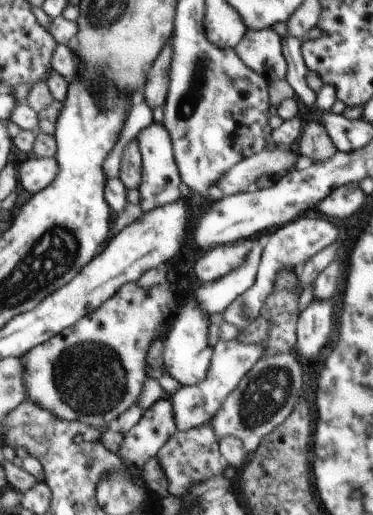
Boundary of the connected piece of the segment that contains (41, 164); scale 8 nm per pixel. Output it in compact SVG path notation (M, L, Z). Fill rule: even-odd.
M29 154L19 158L16 172L24 190L34 195L56 178L58 162L54 157L37 158Z

